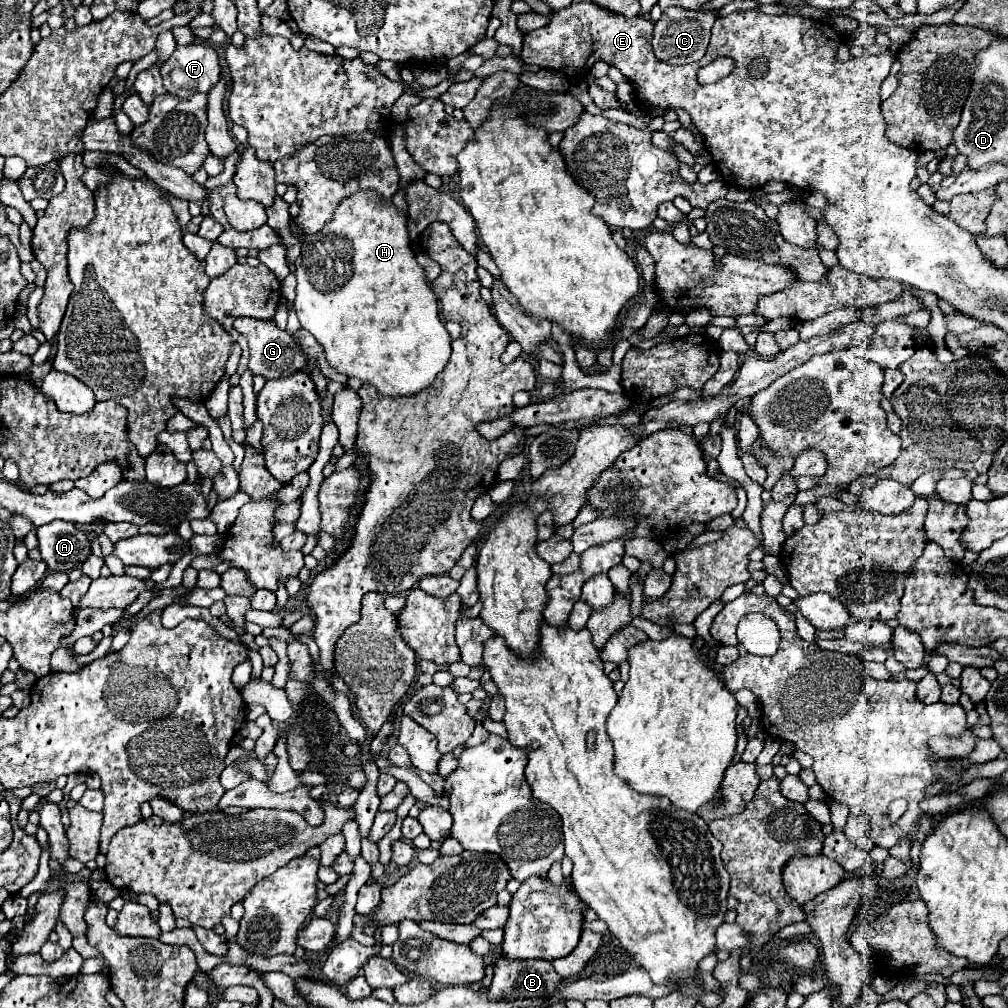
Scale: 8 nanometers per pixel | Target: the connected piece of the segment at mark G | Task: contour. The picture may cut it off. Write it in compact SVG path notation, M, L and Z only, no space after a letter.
M240 316L240 318L236 318L234 328L248 338L248 344L250 344L248 368L254 374L262 374L266 378L280 378L280 376L294 374L296 370L304 370L304 364L306 364L304 354L300 352L298 344L292 340L292 336L286 330L278 328L274 320L258 320L258 318Z

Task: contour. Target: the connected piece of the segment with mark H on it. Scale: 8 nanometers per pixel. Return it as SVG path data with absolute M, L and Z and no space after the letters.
M358 192L350 198L344 198L340 202L340 206L334 212L332 222L320 232L320 234L310 234L304 236L302 240L302 254L298 256L298 260L294 262L294 270L296 270L296 300L294 300L294 308L298 314L298 320L302 324L302 328L306 328L322 346L324 346L324 354L328 364L338 370L340 374L346 374L348 378L358 378L364 384L370 384L378 390L378 394L382 396L392 396L392 398L400 398L400 396L414 396L422 390L432 388L436 376L444 370L444 366L450 360L450 334L444 326L444 322L440 320L438 314L438 300L424 276L424 270L418 266L418 262L414 260L414 254L410 250L410 238L408 238L408 228L406 228L406 216L400 214L392 202L378 198L378 194L374 192Z

